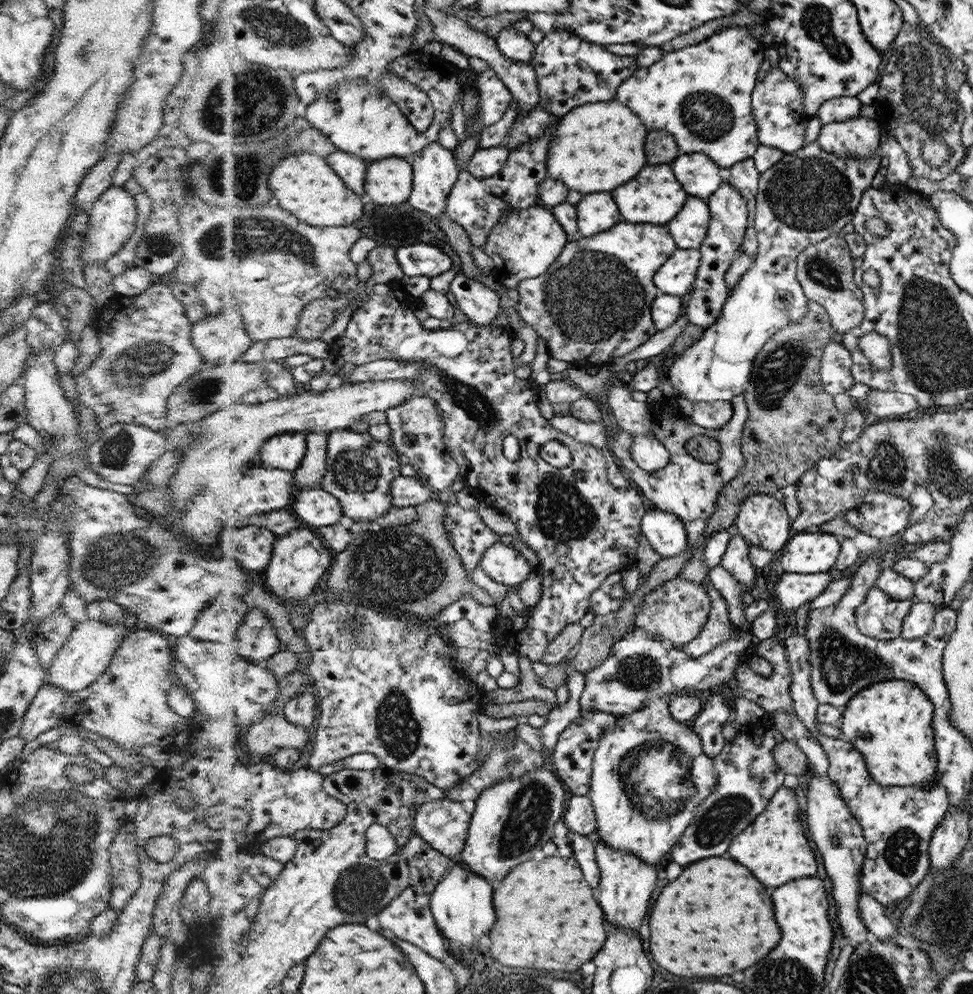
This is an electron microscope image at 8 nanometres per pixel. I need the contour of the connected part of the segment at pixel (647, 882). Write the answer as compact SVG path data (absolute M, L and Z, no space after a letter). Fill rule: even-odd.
M595 832L592 834L592 839L595 844L596 860L601 870L601 876L604 878L604 880L600 880L598 896L600 896L600 904L604 904L604 912L608 914L608 920L618 924L618 926L628 926L628 928L638 930L640 920L646 914L648 900L656 888L657 869L642 858L637 858L631 852L609 848L600 839L600 835L595 834Z

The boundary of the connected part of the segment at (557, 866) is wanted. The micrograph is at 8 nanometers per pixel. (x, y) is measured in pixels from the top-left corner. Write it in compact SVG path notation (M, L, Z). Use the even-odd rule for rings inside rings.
M542 857L520 864L508 880L502 880L496 888L496 916L500 920L490 936L492 958L518 968L574 972L596 956L606 940L602 910L578 866L572 858Z

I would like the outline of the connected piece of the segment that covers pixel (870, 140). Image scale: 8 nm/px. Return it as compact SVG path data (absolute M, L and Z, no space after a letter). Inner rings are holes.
M858 116L823 125L817 143L836 155L860 159L872 156L880 139L874 119Z

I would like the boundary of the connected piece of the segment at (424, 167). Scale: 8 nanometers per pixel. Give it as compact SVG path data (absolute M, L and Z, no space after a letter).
M438 141L424 148L411 161L415 166L415 190L410 202L414 207L434 215L439 220L442 214L448 214L448 199L461 176L456 153Z

